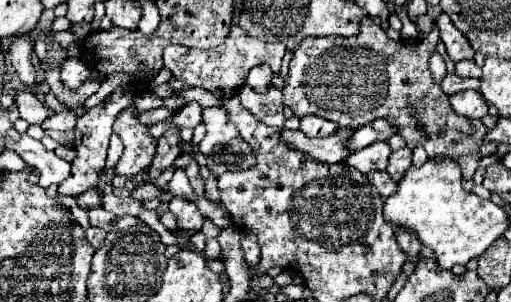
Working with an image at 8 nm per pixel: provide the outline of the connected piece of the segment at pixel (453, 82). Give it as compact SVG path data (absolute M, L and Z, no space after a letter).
M447 74L445 80L441 82L441 88L447 92L447 94L455 94L455 92L461 92L465 88L473 88L477 90L479 88L479 80L477 78L461 78L457 74Z

